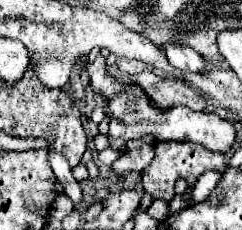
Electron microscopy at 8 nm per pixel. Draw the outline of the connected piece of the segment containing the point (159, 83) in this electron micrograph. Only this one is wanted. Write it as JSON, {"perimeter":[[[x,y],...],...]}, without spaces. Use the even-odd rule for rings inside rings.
{"perimeter":[[[141,72],[135,74],[131,80],[139,84],[159,108],[185,104],[192,110],[201,112],[207,106],[207,100],[179,78],[159,78],[153,72]]]}

